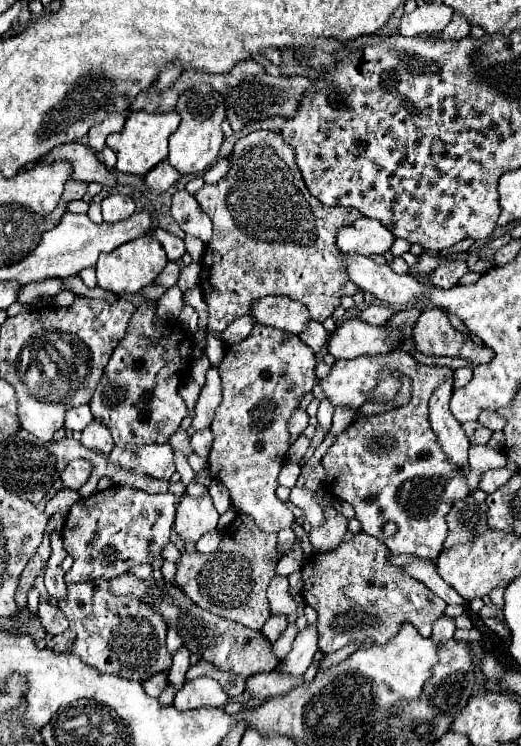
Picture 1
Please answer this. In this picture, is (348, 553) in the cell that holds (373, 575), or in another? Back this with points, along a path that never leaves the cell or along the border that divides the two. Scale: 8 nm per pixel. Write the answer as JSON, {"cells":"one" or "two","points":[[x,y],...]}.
{"cells":"one","points":[[364,563]]}

